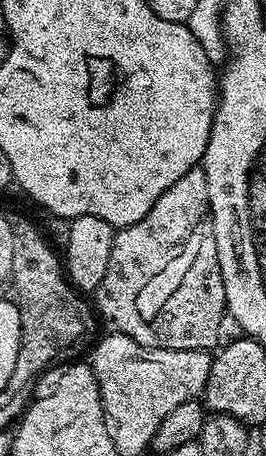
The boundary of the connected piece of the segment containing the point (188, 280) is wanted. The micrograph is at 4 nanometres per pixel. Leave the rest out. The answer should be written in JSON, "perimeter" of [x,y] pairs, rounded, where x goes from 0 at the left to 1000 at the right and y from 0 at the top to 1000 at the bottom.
{"perimeter":[[[752,362],[726,366],[707,379],[692,379],[692,388],[677,388],[677,397],[662,397],[662,406],[647,406],[647,414],[613,423],[602,441],[586,441],[586,450],[571,450],[571,458],[556,458],[556,467],[541,467],[541,476],[526,476],[526,485],[432,504],[429,526],[421,529],[421,564],[406,564],[406,599],[391,599],[391,616],[376,616],[361,654],[368,654],[368,673],[361,664],[365,689],[368,682],[383,689],[387,704],[414,715],[402,719],[432,735],[496,739],[496,748],[571,765],[789,770],[808,759],[812,721],[827,715],[827,695],[842,695],[857,684],[850,654],[842,651],[842,607],[827,599],[827,572],[812,564],[812,520],[805,518],[797,467],[789,465],[782,388]]]}

